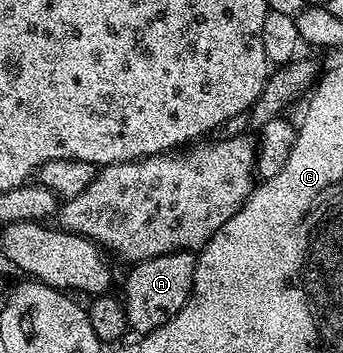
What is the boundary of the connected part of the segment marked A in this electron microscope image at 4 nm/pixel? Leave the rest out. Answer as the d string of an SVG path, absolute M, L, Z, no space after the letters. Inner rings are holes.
M174 251L161 257L142 259L130 268L123 283L123 308L127 314L127 326L136 336L148 335L165 321L172 319L185 305L193 289L193 273L196 256L189 251Z

